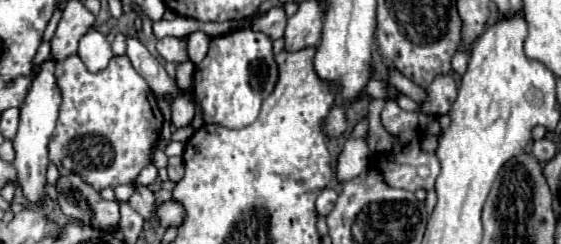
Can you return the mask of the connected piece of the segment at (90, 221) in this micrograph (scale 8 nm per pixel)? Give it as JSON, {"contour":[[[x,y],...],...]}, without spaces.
{"contour":[[[69,173],[57,179],[57,203],[61,211],[87,225],[115,225],[119,223],[117,201],[105,201],[99,191],[87,185],[79,175]]]}

